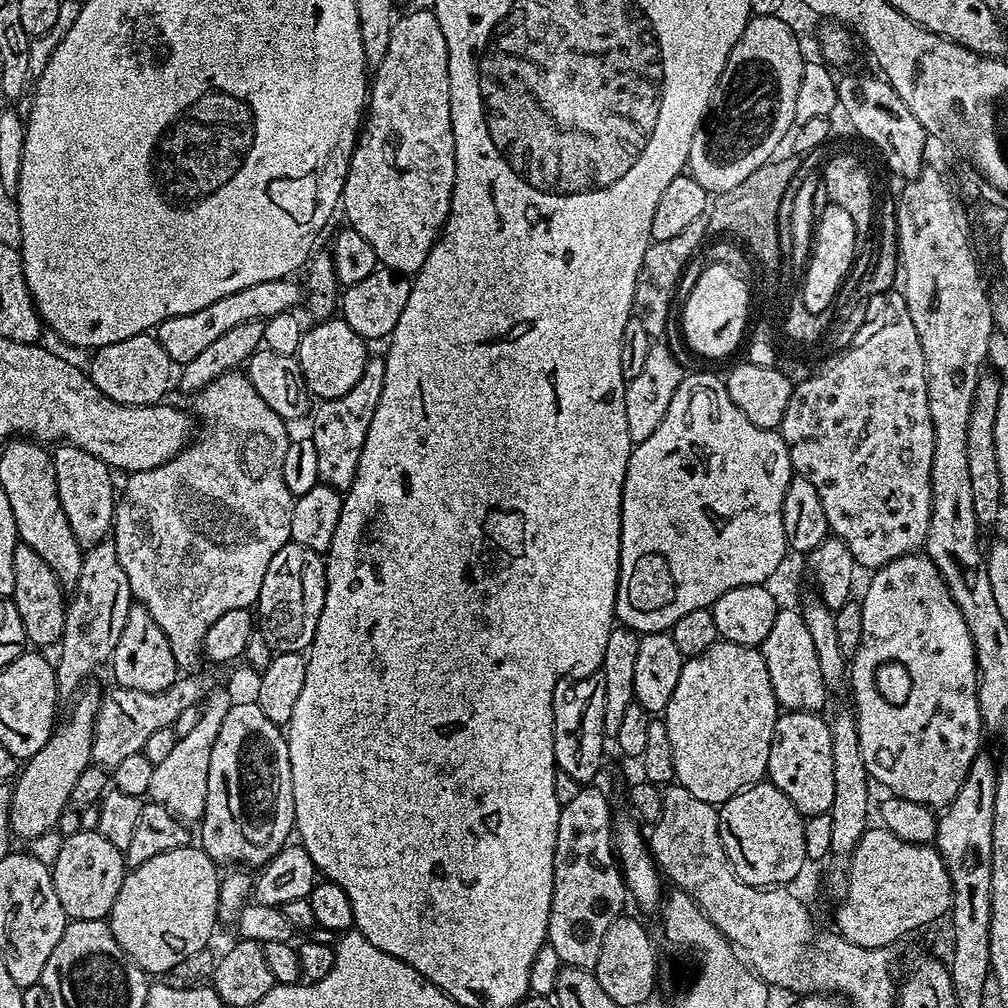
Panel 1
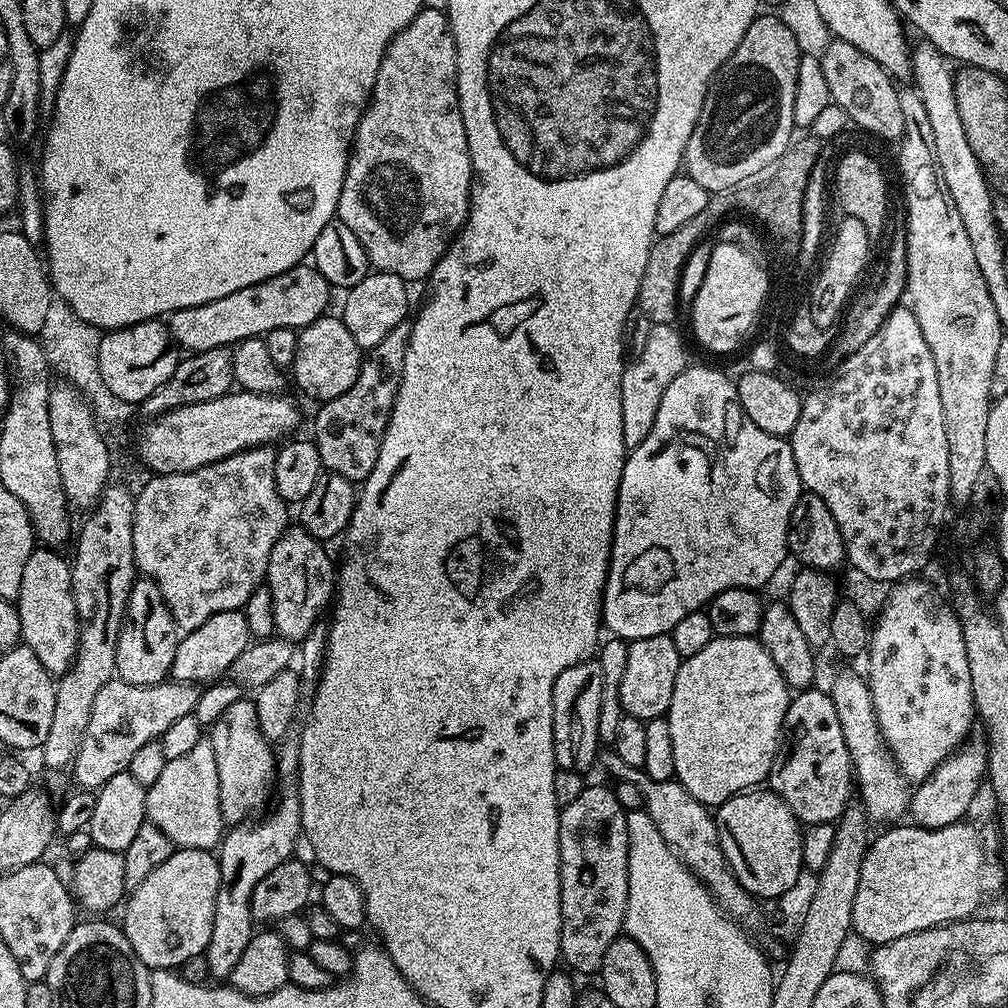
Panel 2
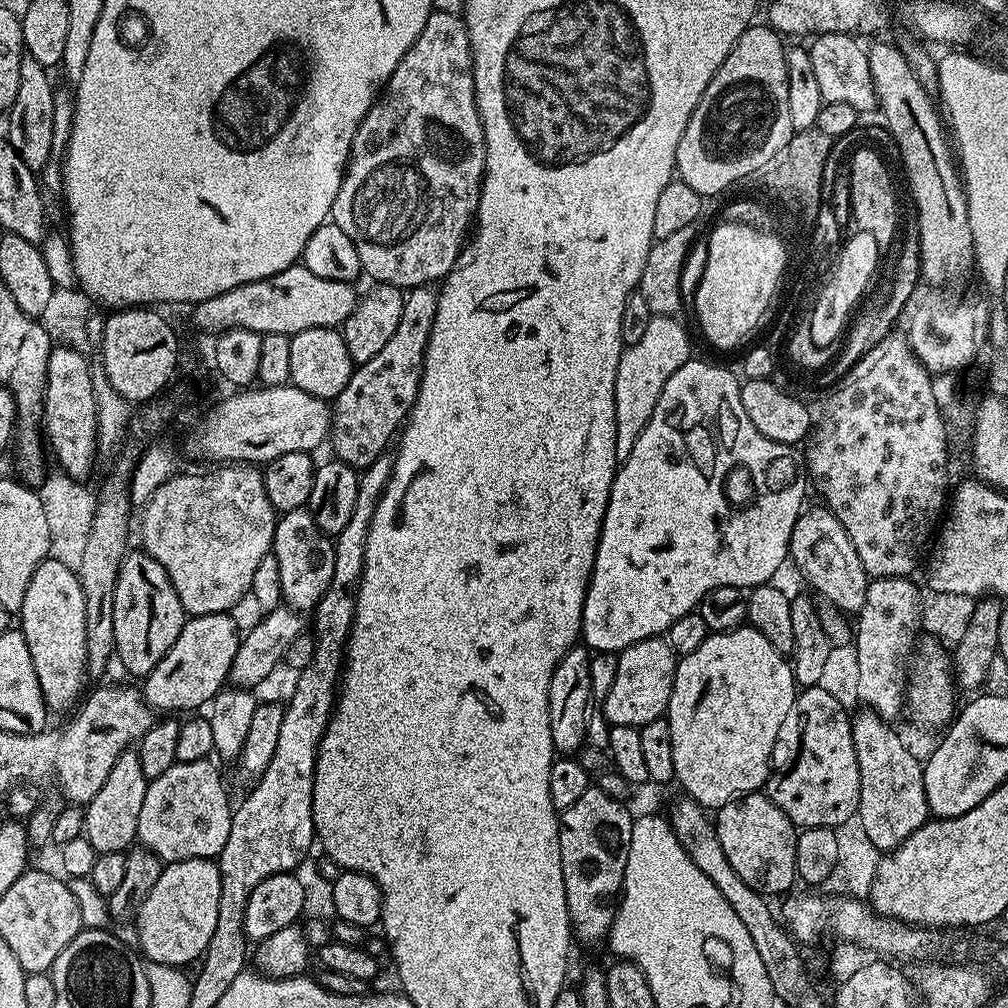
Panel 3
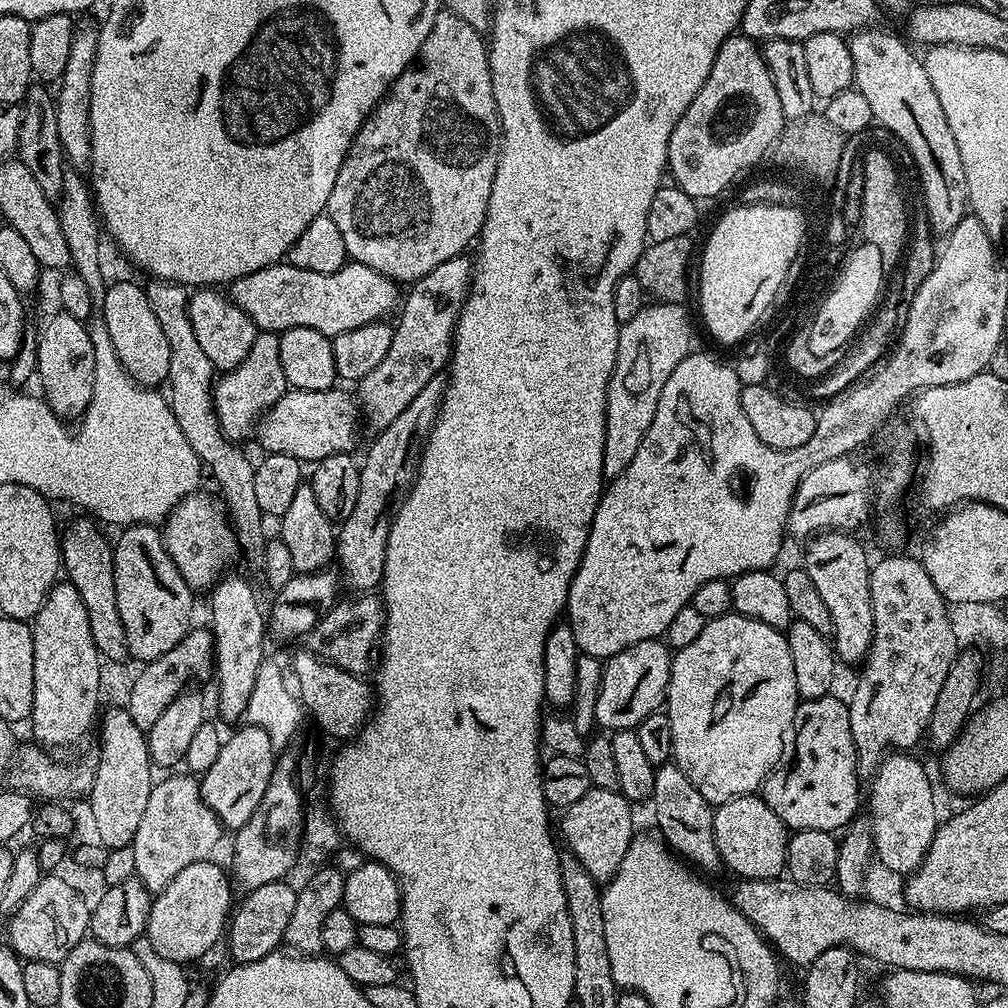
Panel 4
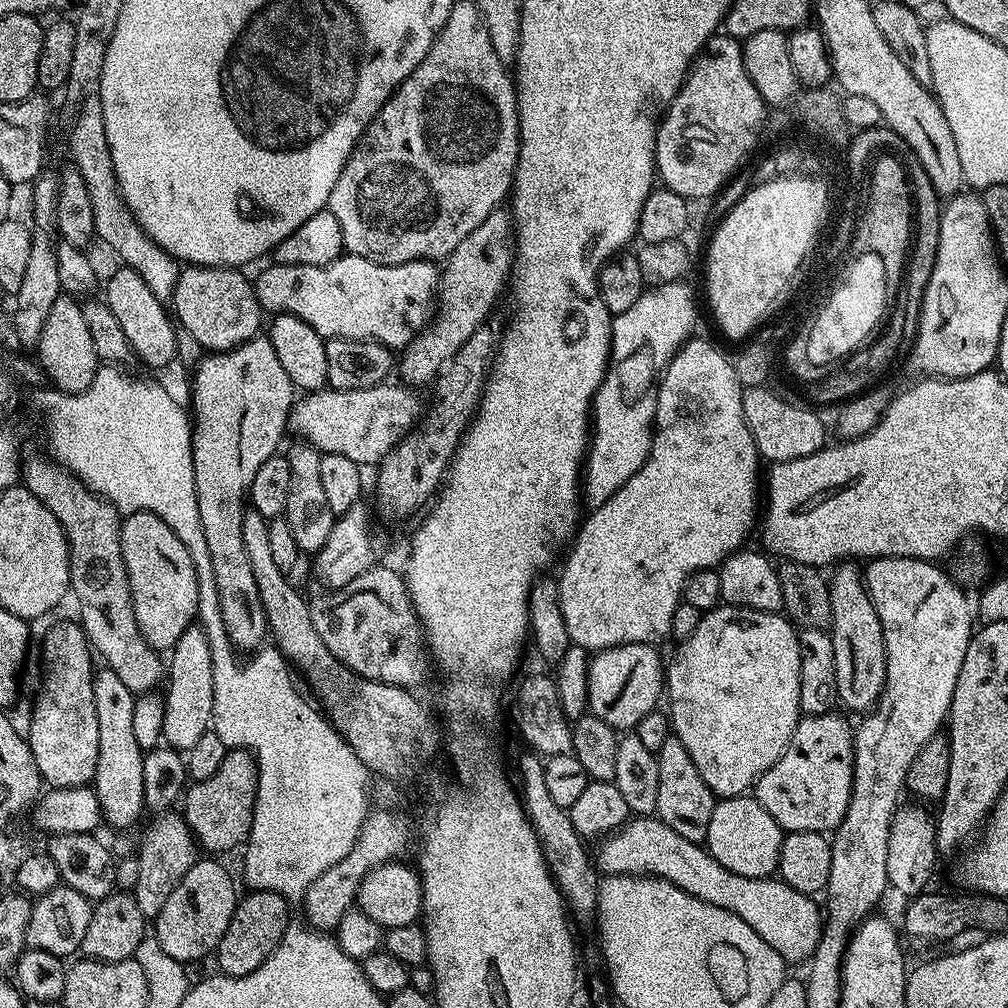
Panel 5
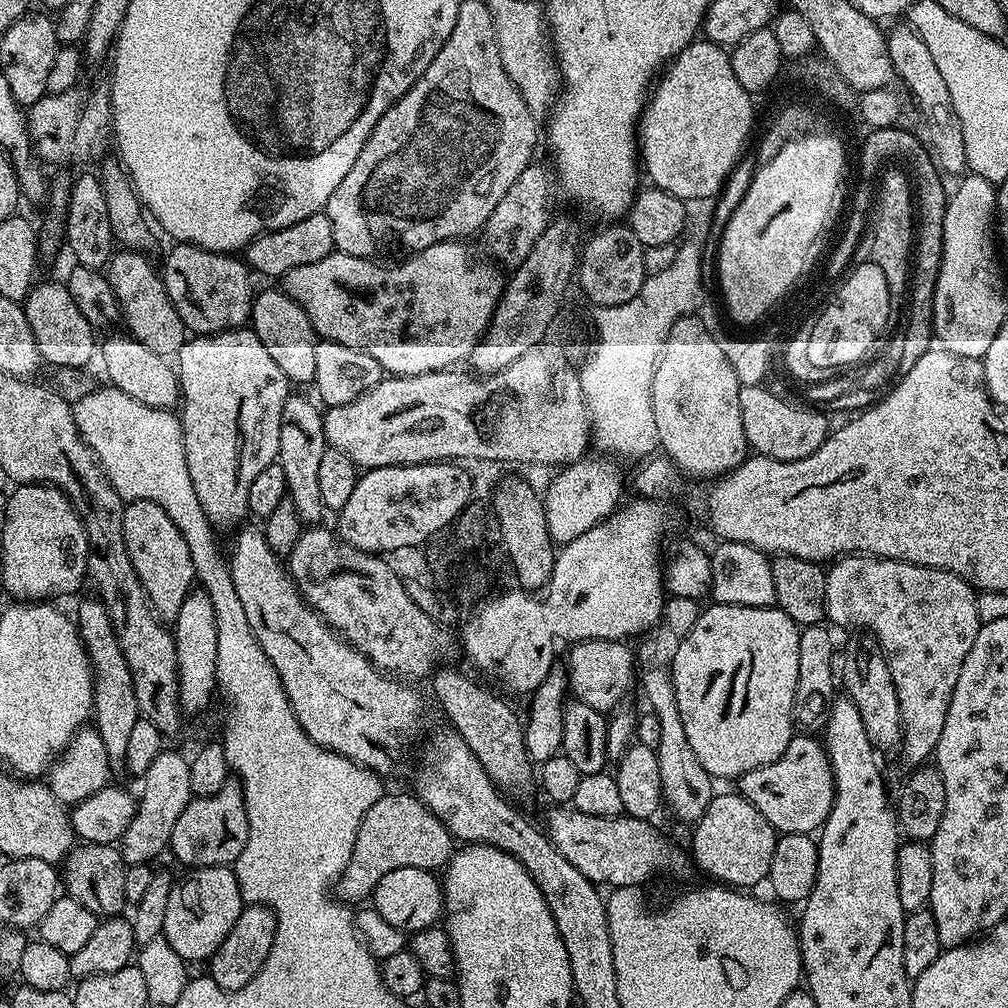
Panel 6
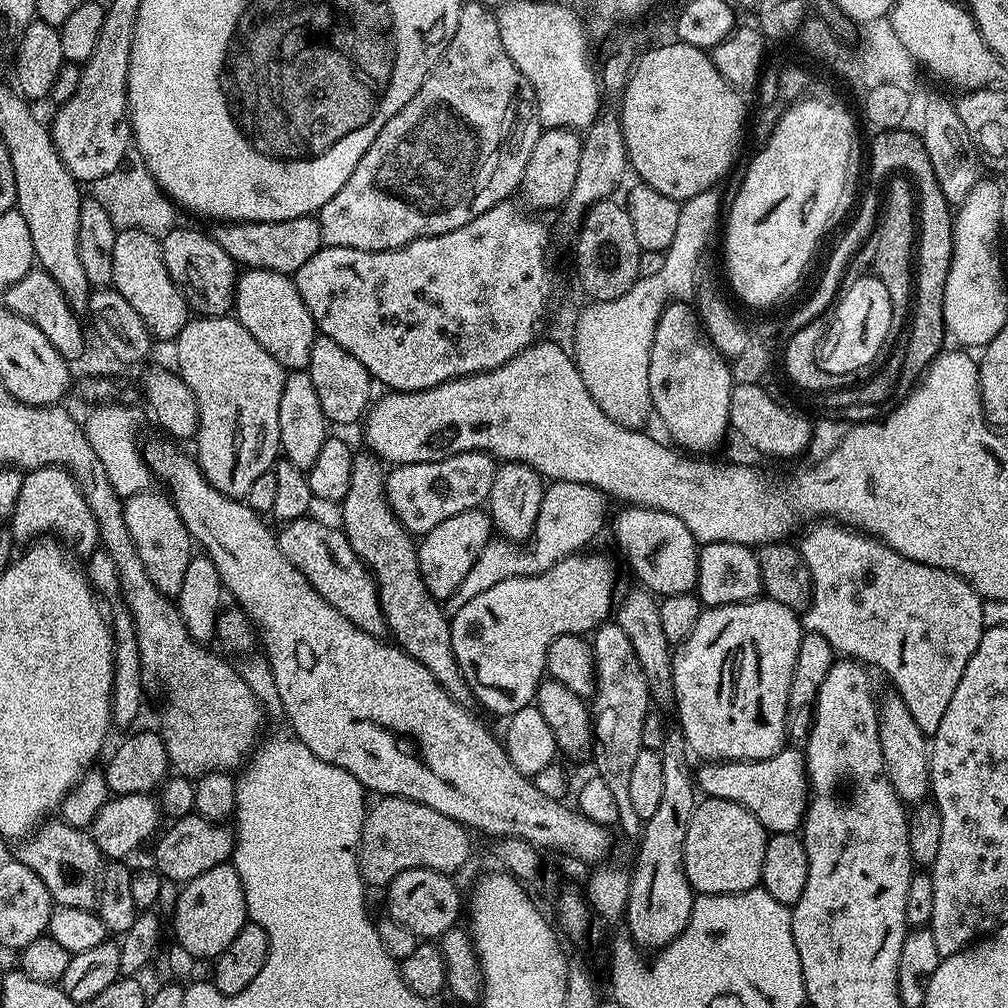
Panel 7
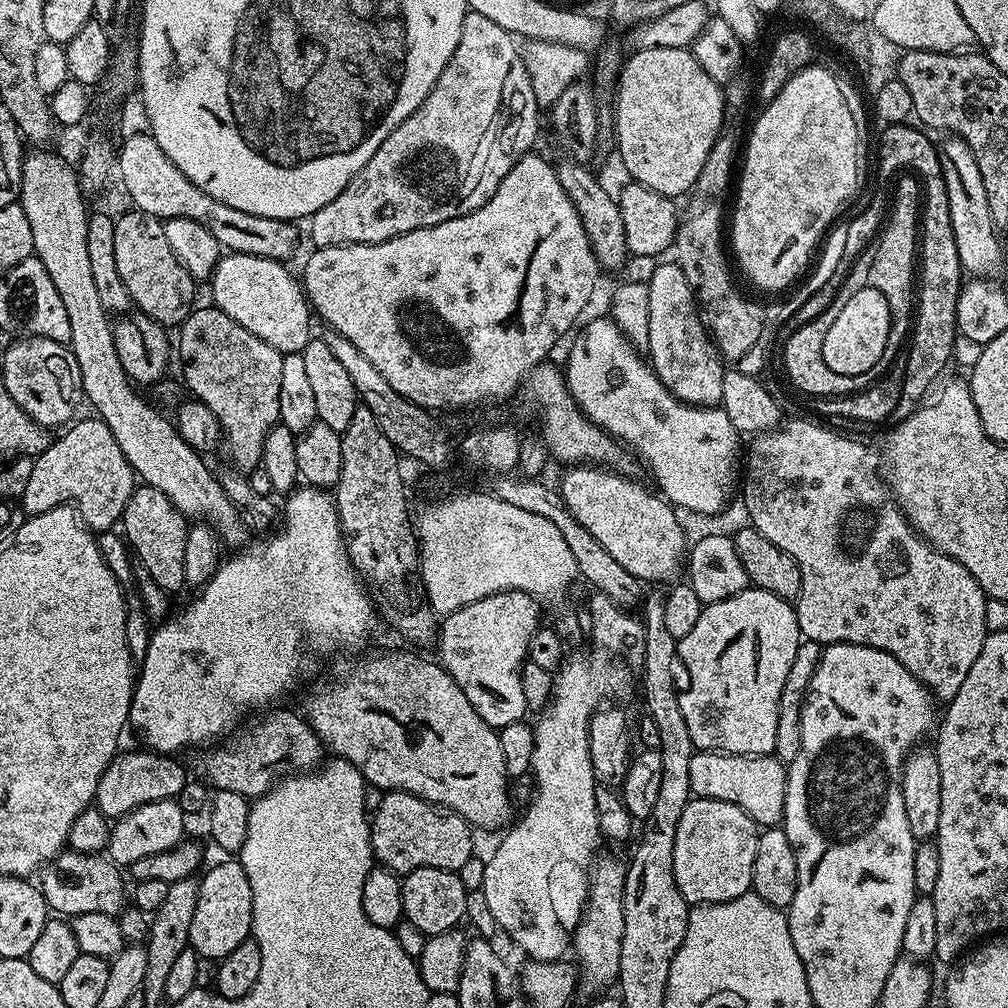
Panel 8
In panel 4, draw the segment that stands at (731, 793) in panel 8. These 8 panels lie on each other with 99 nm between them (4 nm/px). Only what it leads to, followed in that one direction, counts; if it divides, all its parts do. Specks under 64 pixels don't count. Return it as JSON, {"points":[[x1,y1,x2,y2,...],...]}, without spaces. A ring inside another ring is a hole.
{"points":[[835,694,813,700,800,700,796,706,794,724,796,741,793,744,791,741,788,764,786,760,773,768,762,785,762,799,766,802,766,806,770,806,770,810,774,810,774,814,778,814,784,827,789,830,822,830,835,833,836,828,843,829,851,825,854,820,852,815,862,808,862,788,860,792,862,777,856,766,856,747,850,734,848,704,840,701]]}

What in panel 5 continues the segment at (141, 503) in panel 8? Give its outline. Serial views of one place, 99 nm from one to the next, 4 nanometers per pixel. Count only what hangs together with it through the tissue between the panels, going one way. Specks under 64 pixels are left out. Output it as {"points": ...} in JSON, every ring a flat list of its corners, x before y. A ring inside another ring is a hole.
{"points":[[129,512,123,517,120,545,138,630,142,630,142,638,146,638,150,647,171,650,197,619,198,578,194,574,190,550,182,546,178,534,174,534,158,514,149,512]]}

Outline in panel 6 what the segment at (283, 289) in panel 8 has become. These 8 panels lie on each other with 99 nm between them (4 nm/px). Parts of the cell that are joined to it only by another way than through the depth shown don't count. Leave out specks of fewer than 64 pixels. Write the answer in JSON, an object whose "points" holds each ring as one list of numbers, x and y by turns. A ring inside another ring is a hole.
{"points":[[283,290,257,291,252,301,250,327,253,332,258,334,258,342,262,342,262,346,266,346,270,358,274,358,274,362,282,369,282,374,286,374,289,382,293,385,311,385,313,383,314,346,318,337,315,330,312,329,310,318,306,318,306,314,302,310,302,306,298,306,298,302,291,300]]}

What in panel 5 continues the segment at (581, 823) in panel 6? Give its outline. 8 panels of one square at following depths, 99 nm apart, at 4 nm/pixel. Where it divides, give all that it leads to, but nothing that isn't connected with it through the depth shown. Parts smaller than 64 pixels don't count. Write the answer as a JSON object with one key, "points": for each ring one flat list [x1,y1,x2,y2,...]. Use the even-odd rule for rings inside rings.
{"points":[[655,815,636,816,620,825,615,832,608,833,594,848,594,863,604,876,657,876,660,880,678,886,678,890,686,890,694,898,702,902,710,902,710,906,722,906,722,910,730,910,730,914,738,914,766,946,774,946,778,954,789,965,799,960,811,961,814,950,820,941,822,931,822,908,815,903,813,897,794,890,787,882,772,876,762,878,746,878,742,874,734,874,734,870,726,870,708,852,704,844,690,842,690,838,682,838,682,834,670,830,666,822,662,822]]}

